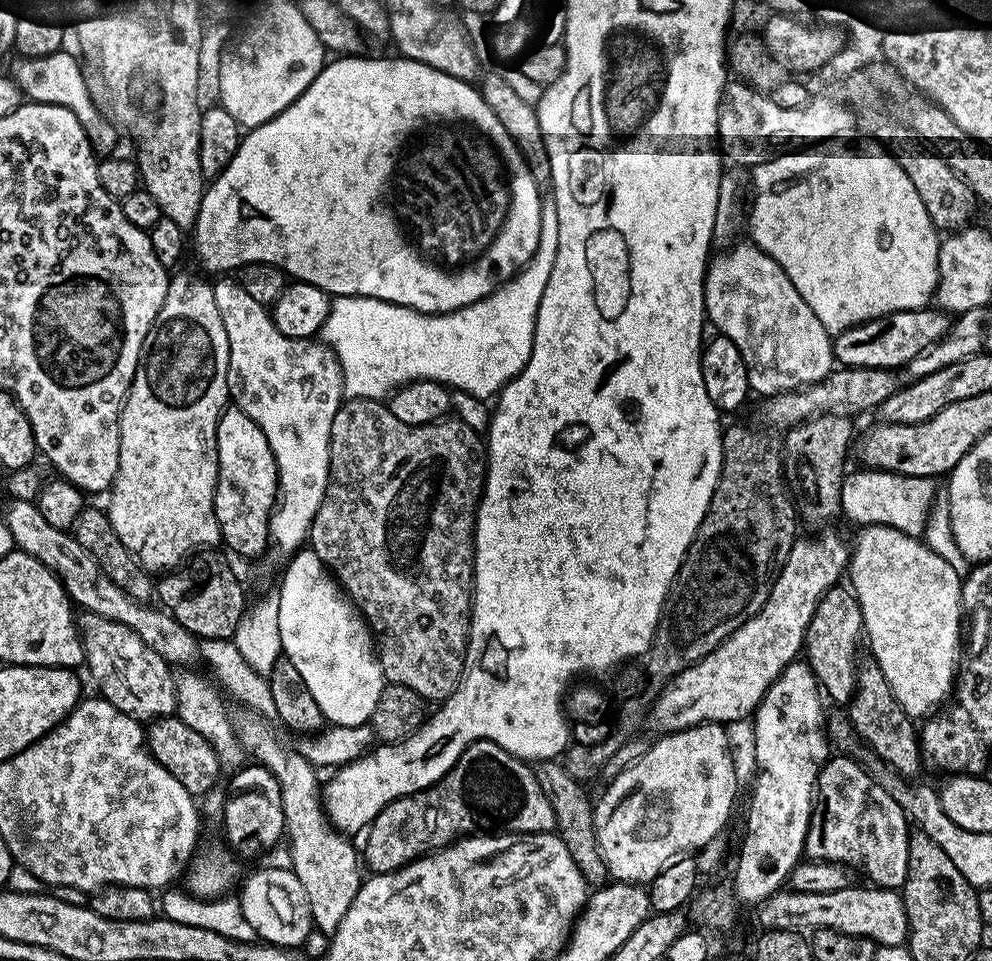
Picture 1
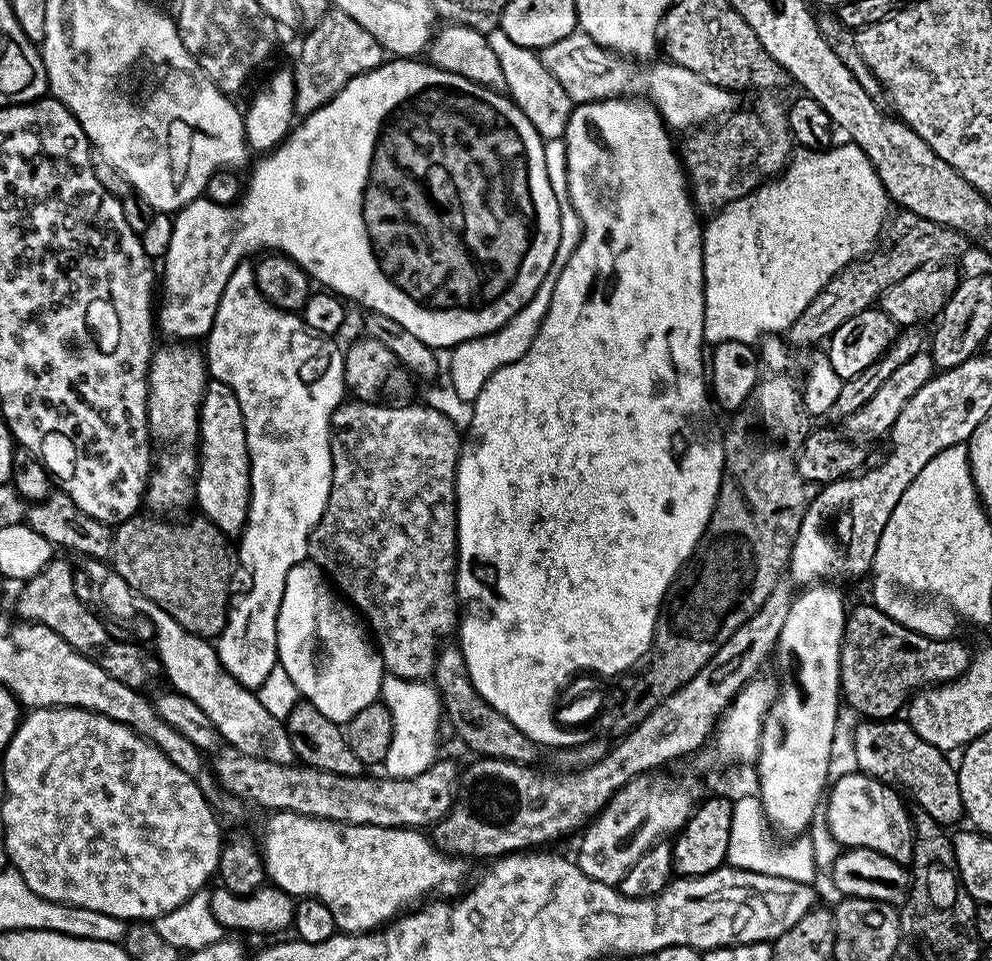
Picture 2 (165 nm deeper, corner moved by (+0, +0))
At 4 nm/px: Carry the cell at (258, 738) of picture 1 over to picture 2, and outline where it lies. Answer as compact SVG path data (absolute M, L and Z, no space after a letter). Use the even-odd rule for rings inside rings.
M103 560L83 561L84 572L92 579L100 600L108 612L116 616L145 616L156 631L154 655L160 661L163 675L173 689L184 695L206 714L220 732L220 739L225 745L237 748L247 756L266 758L270 762L290 764L296 760L292 743L288 737L285 721L274 718L259 701L257 693L250 688L243 688L233 676L224 669L215 647L205 637L190 634L166 610L162 610L150 598L139 596L133 588L112 569L111 563Z

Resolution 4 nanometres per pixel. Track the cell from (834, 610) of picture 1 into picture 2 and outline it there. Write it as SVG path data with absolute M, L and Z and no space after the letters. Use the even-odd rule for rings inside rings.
M867 602L868 604L860 604L855 609L854 607L849 611L846 618L846 626L844 627L844 637L842 638L842 654L840 655L840 694L845 705L848 704L857 712L857 717L867 718L869 720L891 720L897 715L896 712L905 707L908 701L916 695L917 692L931 688L938 684L949 684L950 681L958 679L967 668L970 666L974 652L973 649L968 649L962 641L957 638L937 638L935 636L923 636L914 630L910 630L906 626L902 626L894 618L890 618L881 608L877 608L875 603Z

